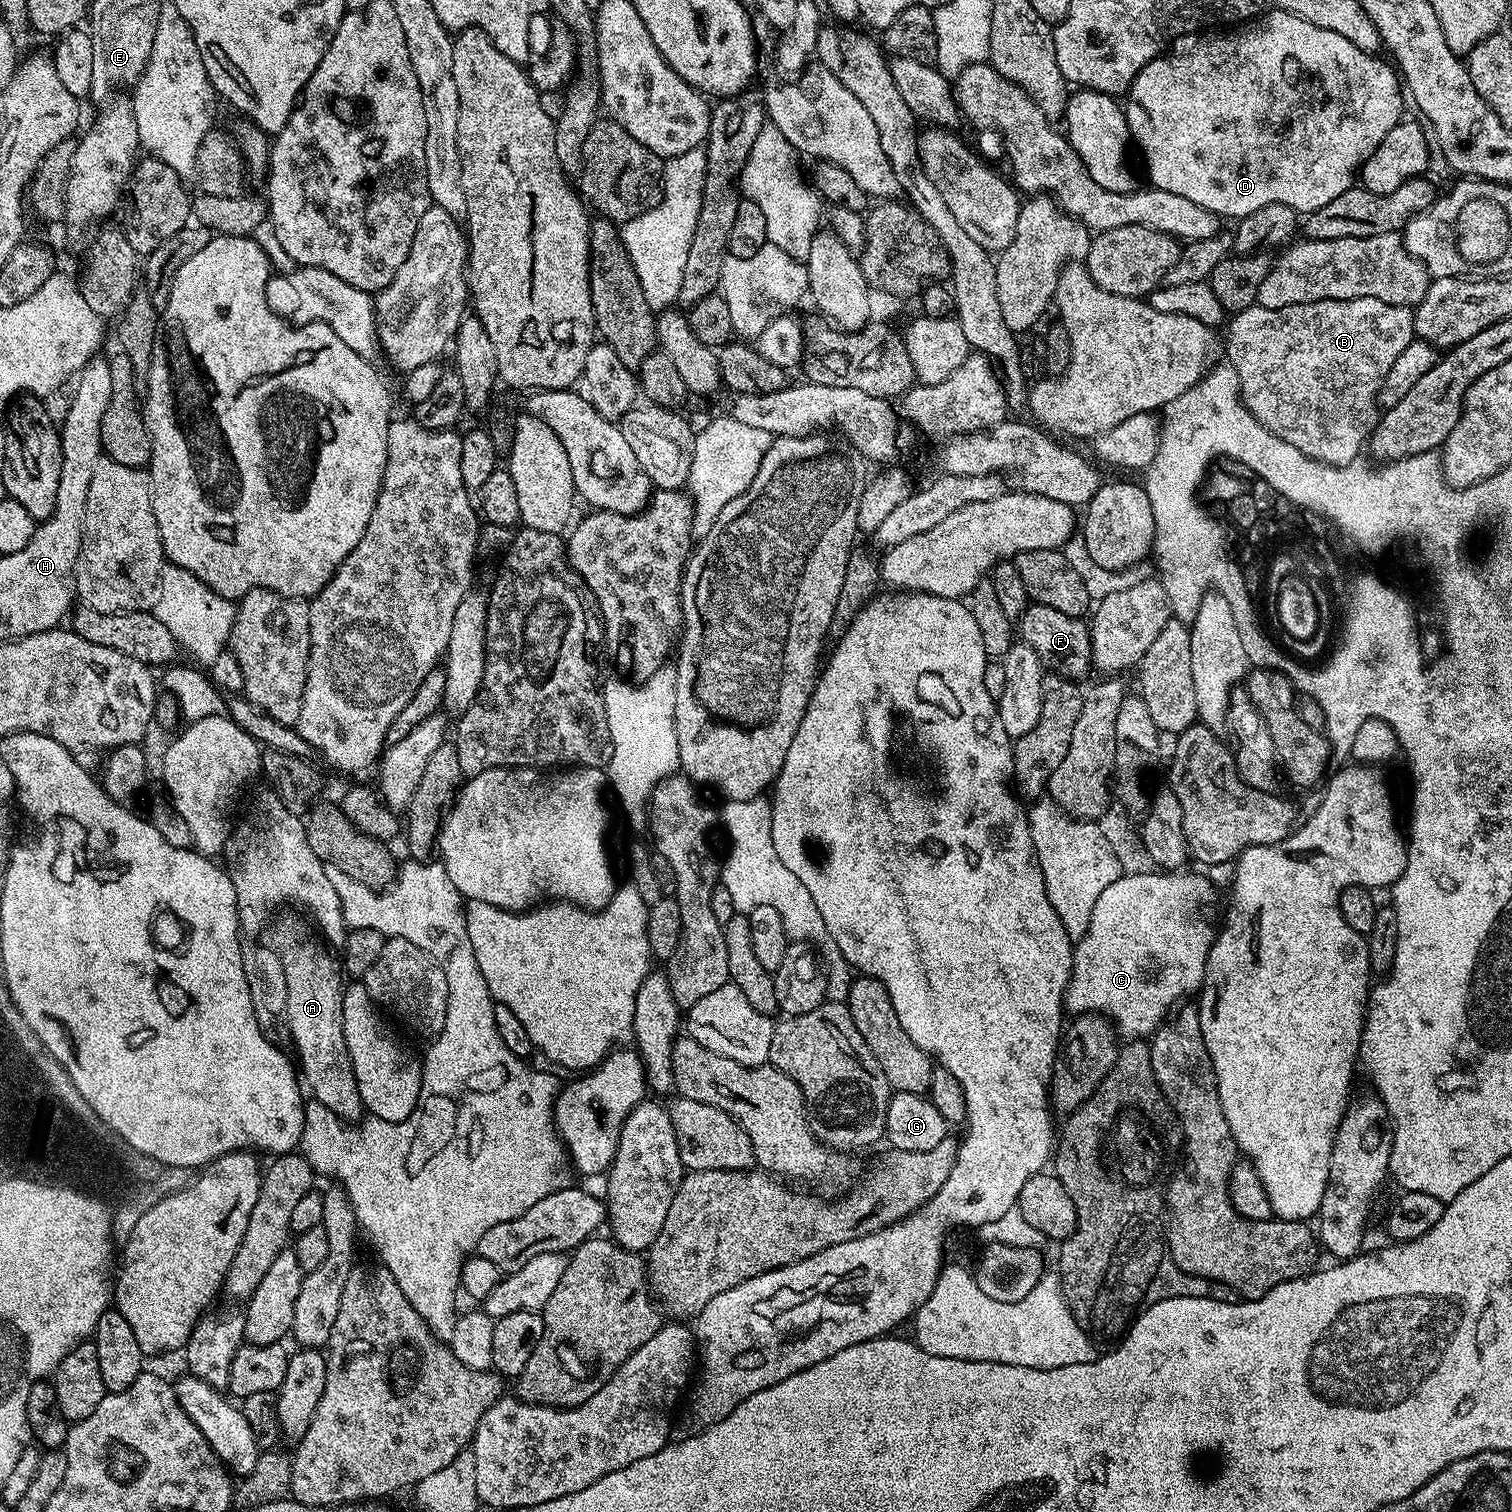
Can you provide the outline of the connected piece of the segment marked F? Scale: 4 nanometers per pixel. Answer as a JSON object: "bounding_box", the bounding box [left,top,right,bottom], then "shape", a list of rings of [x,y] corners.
{"bounding_box":[1018,602,1093,682],"shape":[[[1032,602],[1019,618],[1018,636],[1023,643],[1032,647],[1034,654],[1038,654],[1049,673],[1080,682],[1088,668],[1093,667],[1092,634],[1081,617],[1062,614],[1062,610],[1054,610],[1054,606]]]}

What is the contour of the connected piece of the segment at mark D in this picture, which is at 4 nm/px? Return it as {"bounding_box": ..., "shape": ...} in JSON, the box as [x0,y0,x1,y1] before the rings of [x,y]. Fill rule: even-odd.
{"bounding_box":[1123,12,1405,218],"shape":[[[1270,12],[1261,15],[1251,25],[1252,29],[1240,26],[1237,27],[1240,28],[1237,32],[1228,32],[1225,36],[1186,37],[1184,44],[1173,46],[1172,53],[1170,48],[1167,54],[1156,56],[1146,66],[1142,66],[1126,93],[1128,104],[1126,100],[1123,105],[1131,139],[1144,155],[1144,164],[1152,179],[1149,180],[1151,187],[1170,190],[1170,194],[1182,194],[1182,198],[1198,202],[1198,206],[1221,218],[1241,218],[1268,203],[1281,203],[1297,214],[1307,214],[1326,206],[1326,202],[1334,202],[1338,194],[1346,194],[1346,190],[1354,187],[1366,158],[1370,158],[1370,154],[1378,150],[1378,142],[1382,142],[1382,138],[1386,138],[1386,134],[1390,134],[1390,130],[1394,130],[1394,126],[1402,119],[1400,111],[1404,108],[1405,100],[1402,95],[1402,80],[1397,69],[1387,59],[1379,60],[1379,55],[1358,50],[1354,42],[1342,38],[1342,34],[1334,34],[1334,30],[1322,30],[1310,22],[1302,22],[1302,18],[1294,18],[1294,14],[1289,12]]]}

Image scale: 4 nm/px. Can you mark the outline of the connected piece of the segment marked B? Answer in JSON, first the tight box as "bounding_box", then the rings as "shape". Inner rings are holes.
{"bounding_box":[1227,298,1416,468],"shape":[[[1354,298],[1353,300],[1323,300],[1322,302],[1310,302],[1309,304],[1295,304],[1294,306],[1282,306],[1281,308],[1267,308],[1261,304],[1252,304],[1246,310],[1235,313],[1227,321],[1228,328],[1228,356],[1227,359],[1238,370],[1238,382],[1240,383],[1240,399],[1243,400],[1250,414],[1266,430],[1270,430],[1282,442],[1290,442],[1290,446],[1298,446],[1302,454],[1306,454],[1311,460],[1317,460],[1323,464],[1332,464],[1335,468],[1343,464],[1353,463],[1361,451],[1365,451],[1372,431],[1376,429],[1376,423],[1380,421],[1382,412],[1378,407],[1380,387],[1390,371],[1390,366],[1398,359],[1398,354],[1410,346],[1410,342],[1416,336],[1414,326],[1414,312],[1411,307],[1403,308],[1390,302],[1382,302],[1378,298]]]}

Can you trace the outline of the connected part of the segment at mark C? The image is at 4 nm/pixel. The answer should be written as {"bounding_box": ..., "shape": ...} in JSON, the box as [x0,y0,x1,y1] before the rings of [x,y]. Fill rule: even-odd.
{"bounding_box":[1064,870,1218,1040],"shape":[[[1151,870],[1152,872],[1132,872],[1121,874],[1117,880],[1110,882],[1098,902],[1094,902],[1094,912],[1090,914],[1090,926],[1083,936],[1075,941],[1072,949],[1072,977],[1068,983],[1068,989],[1064,991],[1064,1007],[1069,1013],[1083,1014],[1086,1012],[1098,1012],[1108,1020],[1112,1021],[1117,1033],[1128,1040],[1138,1040],[1151,1037],[1152,1033],[1168,1019],[1170,1013],[1191,992],[1199,993],[1208,975],[1208,955],[1212,944],[1216,940],[1218,931],[1218,912],[1216,916],[1216,888],[1204,876],[1195,876],[1189,870]]]}

